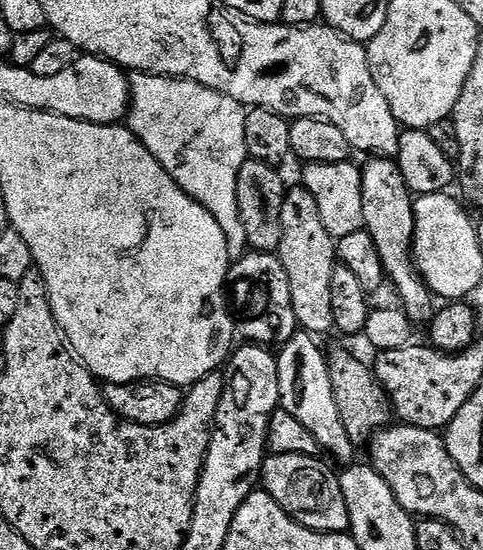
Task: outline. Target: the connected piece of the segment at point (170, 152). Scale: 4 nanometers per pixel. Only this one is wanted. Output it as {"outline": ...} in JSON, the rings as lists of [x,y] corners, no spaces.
{"outline":[[[136,73],[131,76],[132,101],[126,126],[174,177],[191,199],[198,201],[226,229],[229,244],[241,242],[246,233],[238,213],[238,173],[248,158],[248,111],[234,97],[226,97],[192,79]]]}

